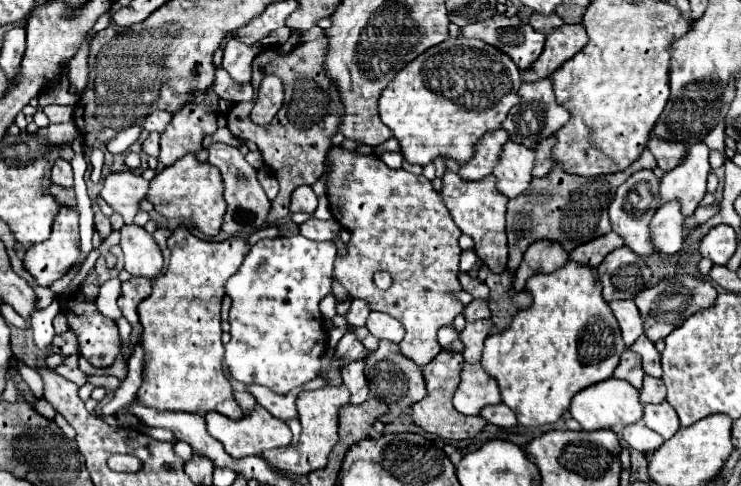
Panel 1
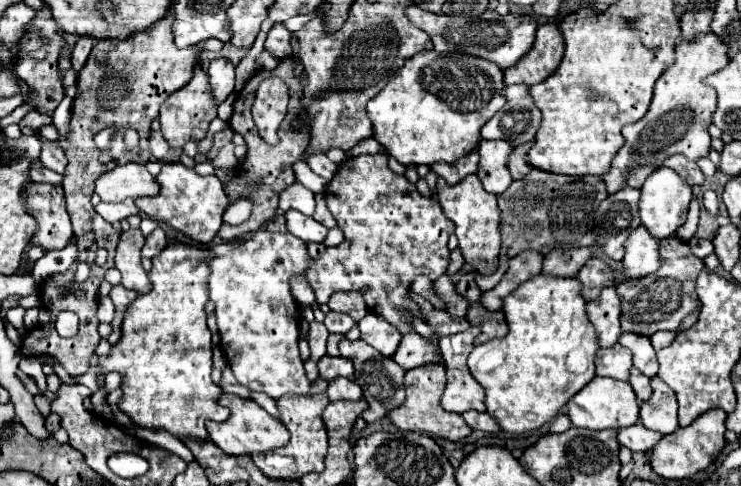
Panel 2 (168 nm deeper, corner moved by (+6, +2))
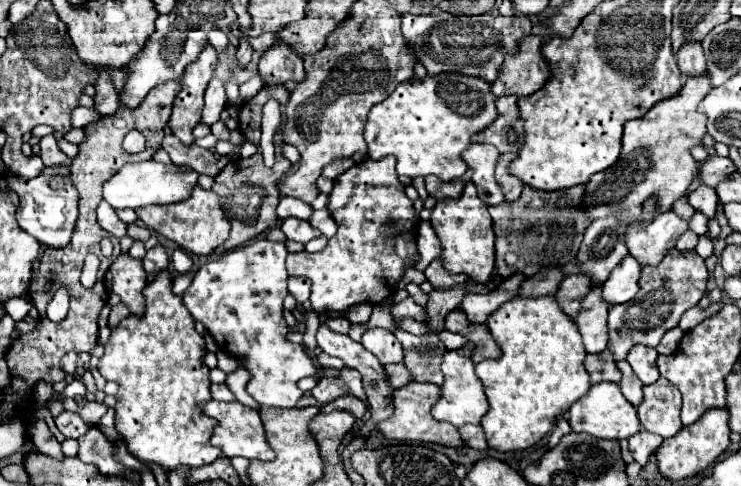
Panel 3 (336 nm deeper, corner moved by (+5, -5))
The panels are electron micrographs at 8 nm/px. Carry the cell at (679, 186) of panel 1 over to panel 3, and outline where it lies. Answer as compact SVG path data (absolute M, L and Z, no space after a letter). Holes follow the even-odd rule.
M650 196L642 208L642 228L632 224L632 228L626 232L630 254L642 266L656 266L688 230L688 222L688 218L678 216L674 210L658 212L658 198Z

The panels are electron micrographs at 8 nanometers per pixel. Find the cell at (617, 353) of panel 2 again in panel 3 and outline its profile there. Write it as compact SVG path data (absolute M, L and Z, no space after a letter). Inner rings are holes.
M604 350L600 354L588 354L586 356L586 370L590 372L592 384L596 382L618 382L620 380L620 370L616 368L616 360L612 352Z

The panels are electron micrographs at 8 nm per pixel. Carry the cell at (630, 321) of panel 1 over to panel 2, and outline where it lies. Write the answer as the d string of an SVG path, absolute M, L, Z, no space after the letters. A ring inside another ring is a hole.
M615 285L603 287L599 297L587 303L587 319L595 327L597 341L601 347L611 347L619 341L619 297L615 293Z

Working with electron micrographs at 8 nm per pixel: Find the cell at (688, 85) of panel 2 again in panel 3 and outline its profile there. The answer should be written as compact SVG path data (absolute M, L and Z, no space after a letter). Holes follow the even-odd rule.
M708 72L688 76L686 84L676 96L660 100L646 112L644 118L630 120L624 126L618 162L606 172L594 174L586 184L584 206L588 208L588 216L592 220L620 212L626 226L638 224L642 218L642 202L652 194L658 196L660 210L672 208L672 204L686 194L698 168L698 162L692 158L690 150L694 146L702 146L702 138L706 134L706 116L698 112L698 104L710 90L712 84Z

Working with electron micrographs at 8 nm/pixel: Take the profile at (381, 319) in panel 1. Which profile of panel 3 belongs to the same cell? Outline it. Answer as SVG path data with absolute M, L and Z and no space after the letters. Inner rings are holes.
M370 328L362 336L362 344L366 350L370 350L382 364L392 364L402 360L402 348L396 336L390 330L384 328Z

